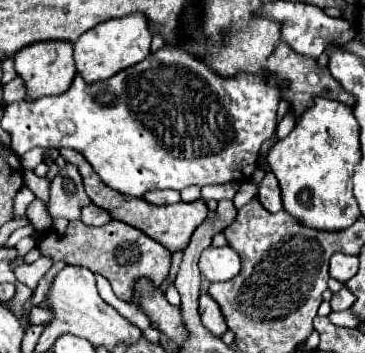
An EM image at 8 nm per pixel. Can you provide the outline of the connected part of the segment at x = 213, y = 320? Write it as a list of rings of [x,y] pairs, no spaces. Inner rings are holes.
[[[206,292],[200,296],[200,316],[202,316],[202,324],[216,336],[222,336],[226,332],[226,320],[220,312],[220,306],[216,304],[216,300],[212,300],[212,296]]]

